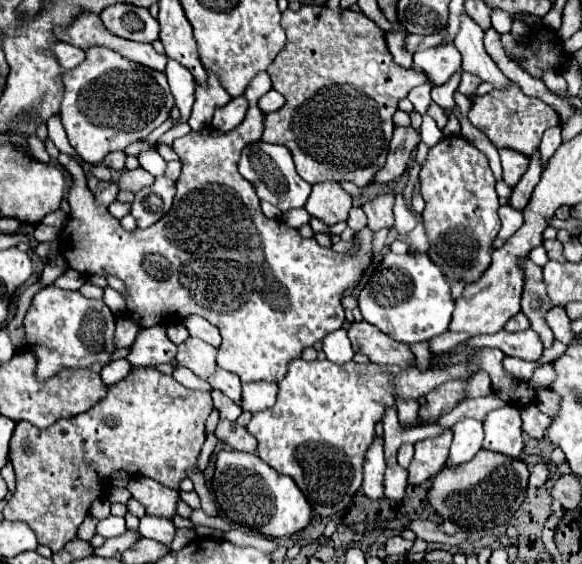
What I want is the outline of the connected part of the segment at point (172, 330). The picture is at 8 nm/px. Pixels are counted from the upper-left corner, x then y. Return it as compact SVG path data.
M167 324L167 326L165 326L165 330L167 330L169 340L171 340L173 344L177 344L177 346L189 338L189 332L185 330L185 326L183 326L183 324Z

